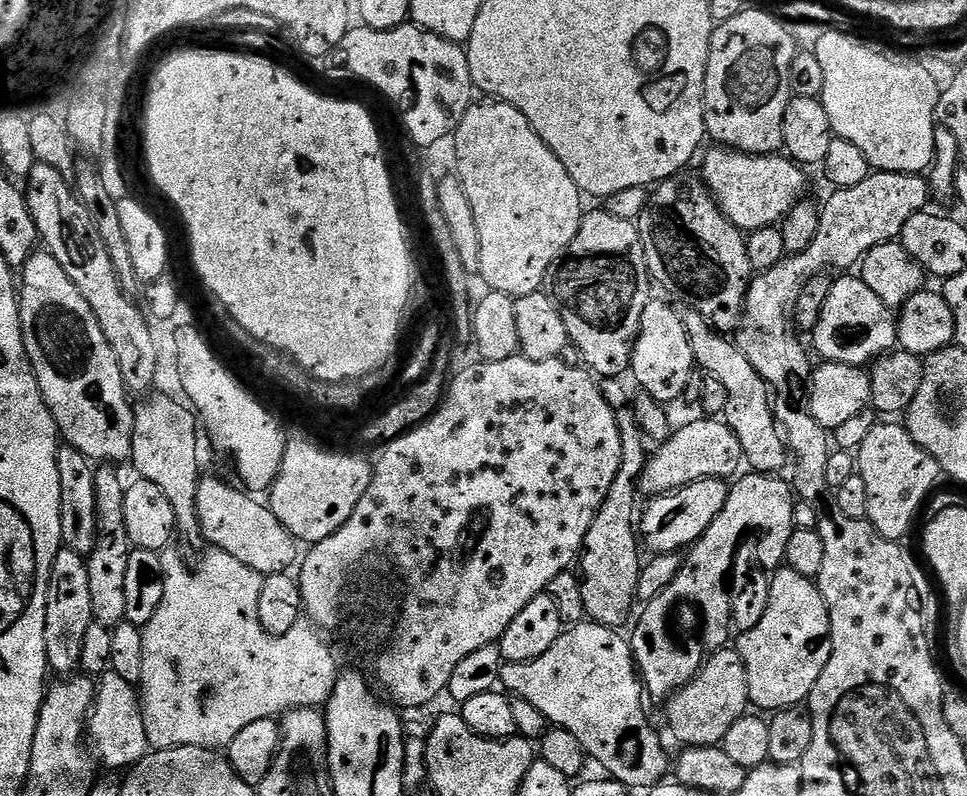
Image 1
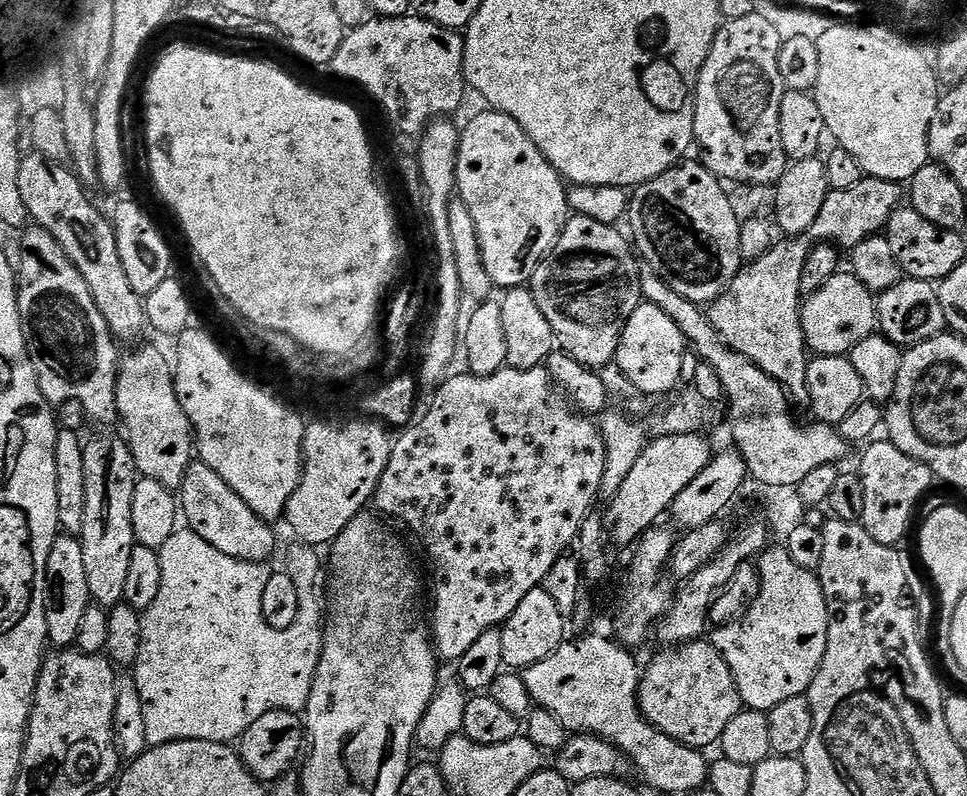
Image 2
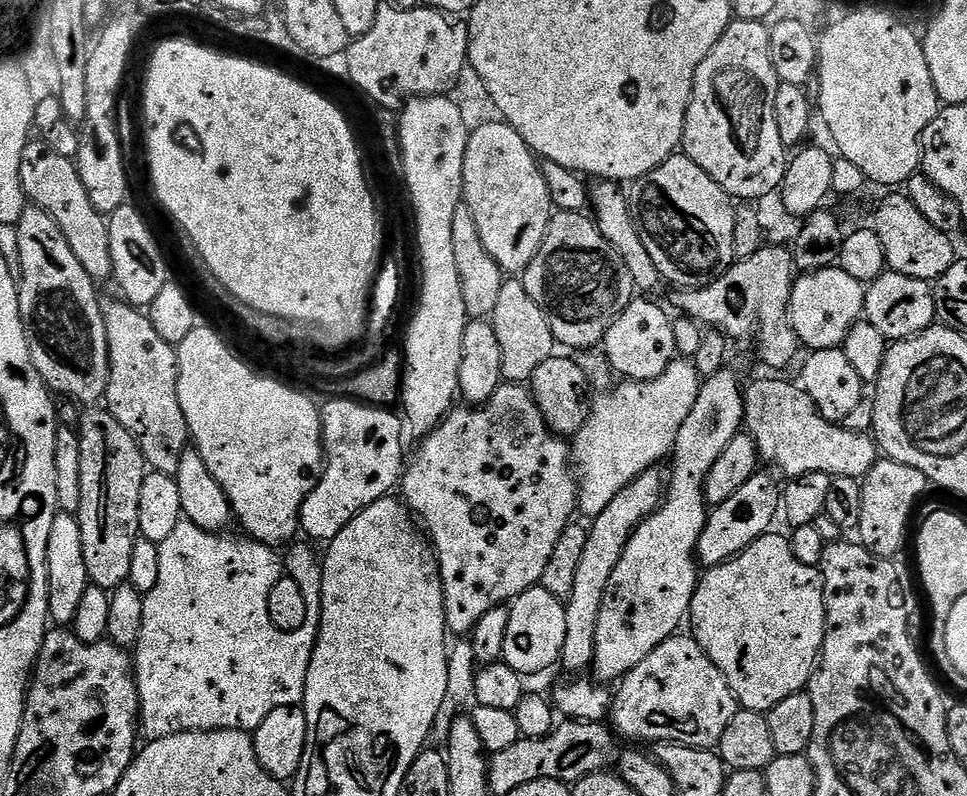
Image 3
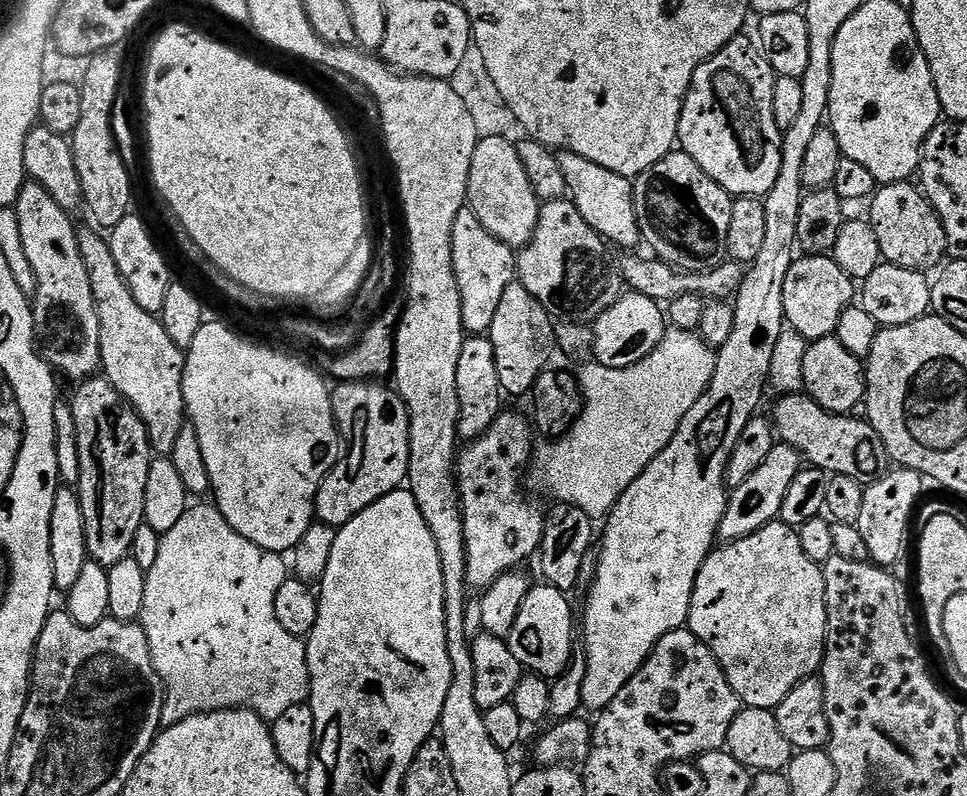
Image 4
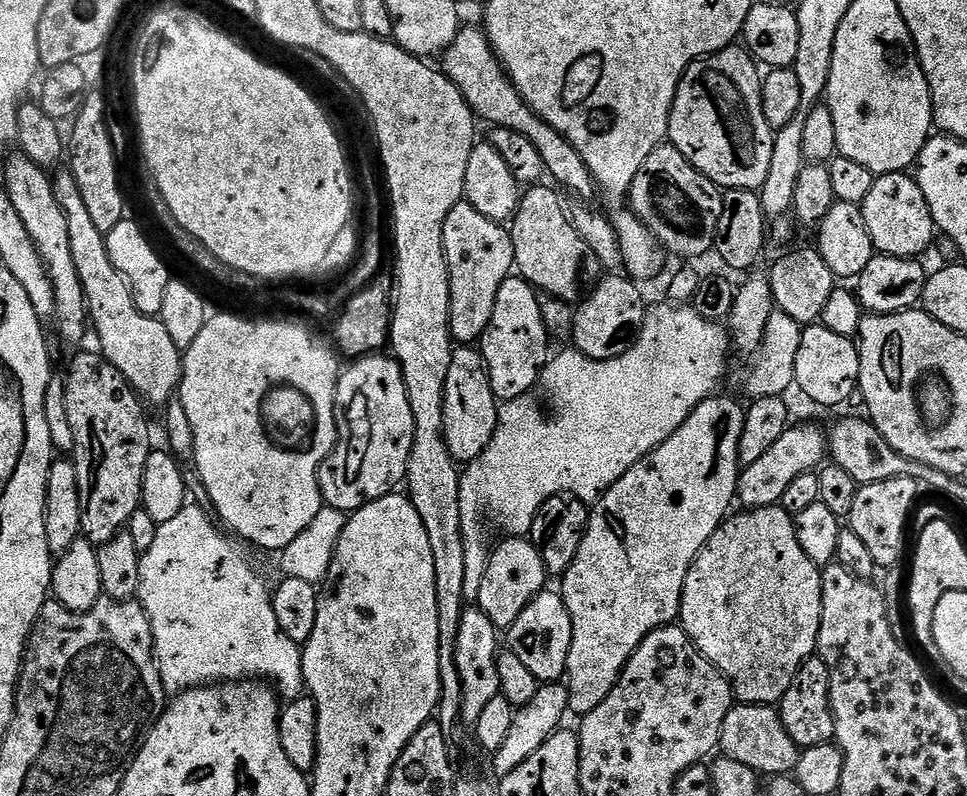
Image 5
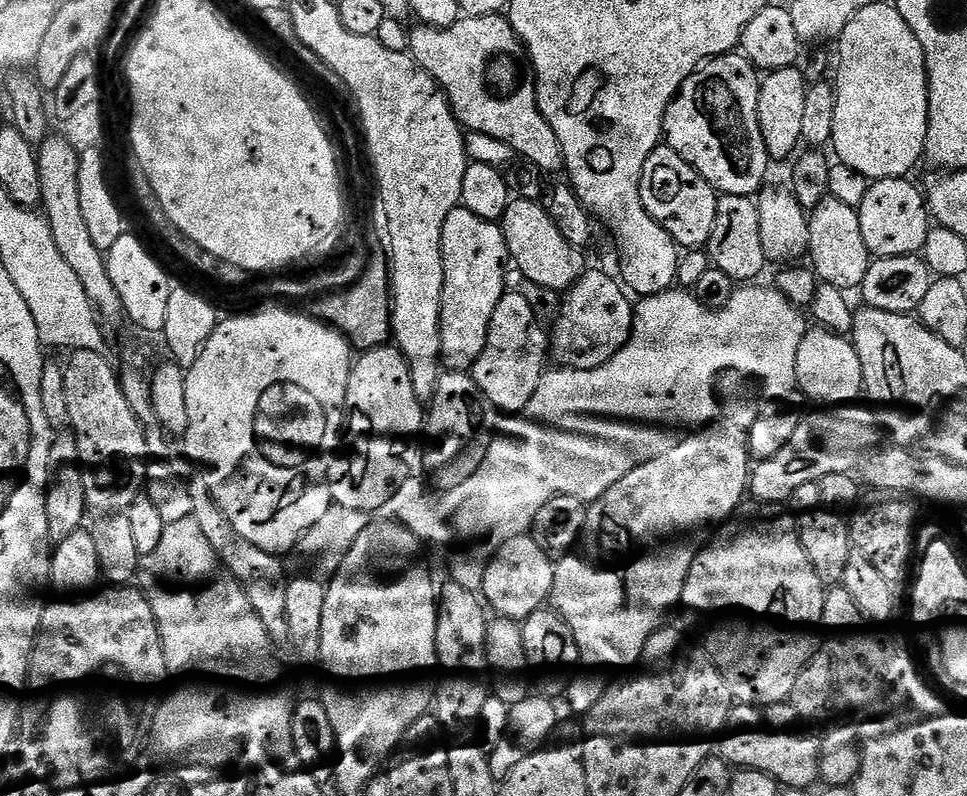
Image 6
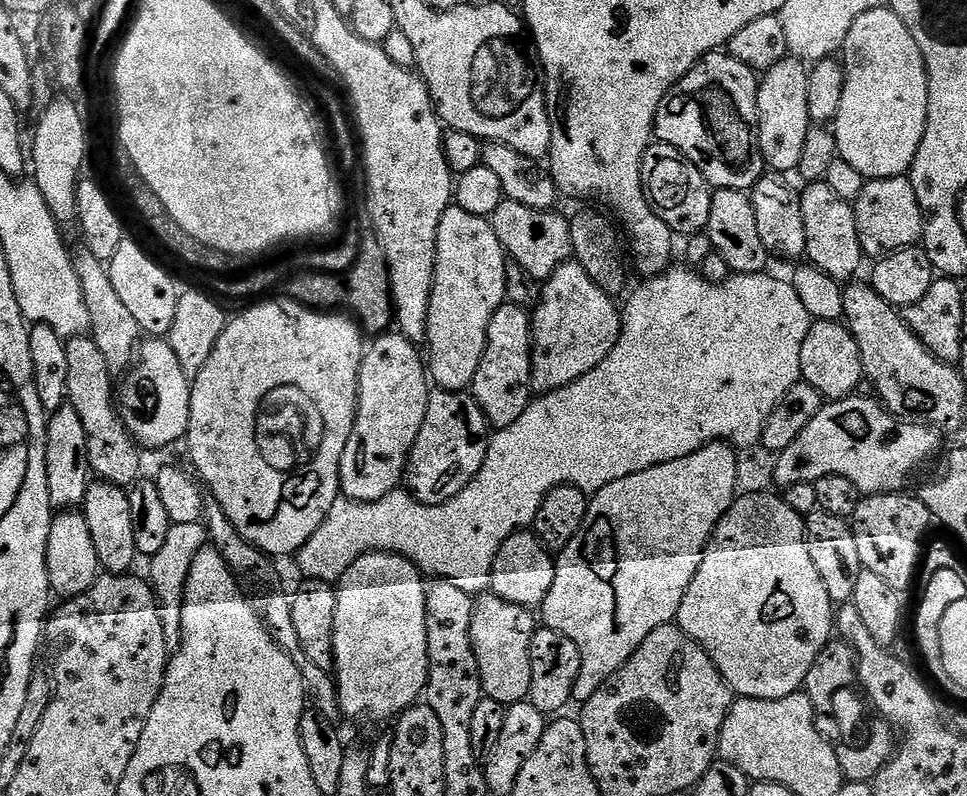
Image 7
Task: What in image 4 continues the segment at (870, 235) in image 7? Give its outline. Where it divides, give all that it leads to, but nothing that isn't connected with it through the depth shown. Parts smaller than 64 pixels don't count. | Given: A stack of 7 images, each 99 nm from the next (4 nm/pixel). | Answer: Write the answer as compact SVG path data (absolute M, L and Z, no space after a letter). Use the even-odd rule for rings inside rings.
M905 182L877 187L870 203L870 223L874 234L878 234L880 255L887 263L903 268L929 270L928 268L932 267L935 269L945 259L948 251L946 230L932 204L915 183Z

